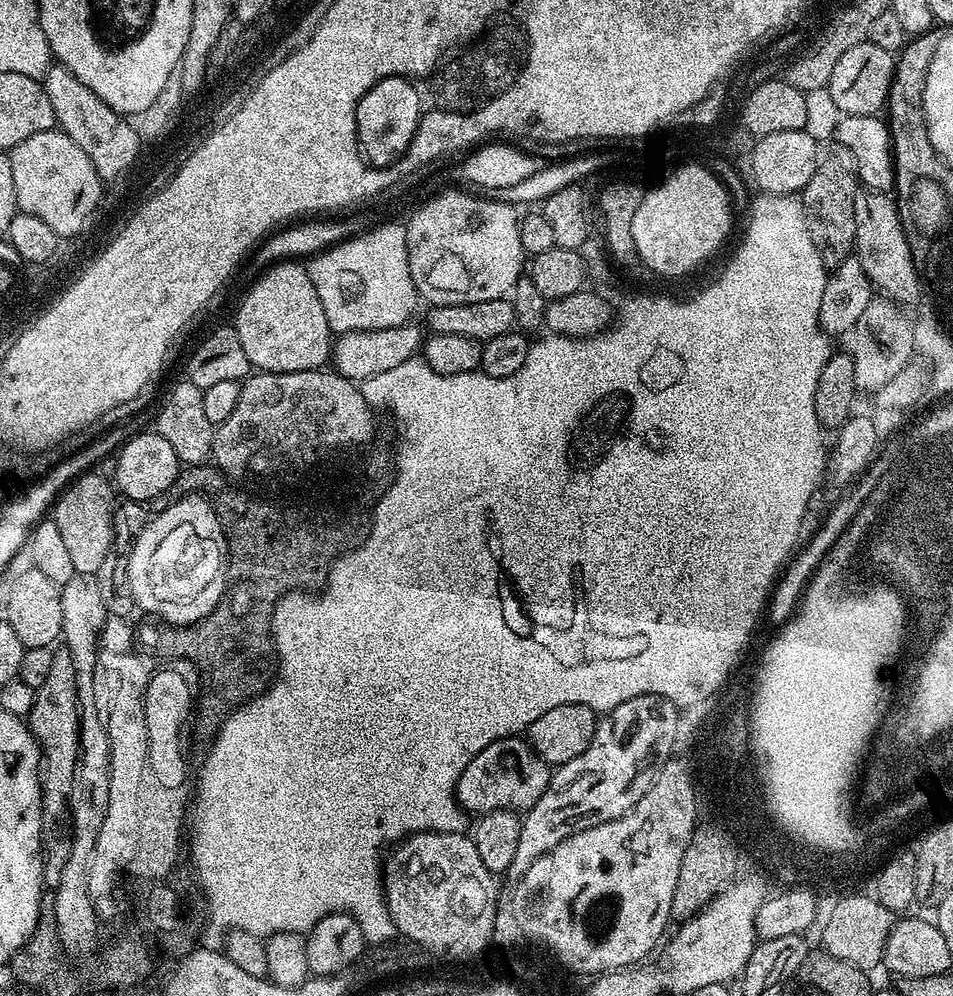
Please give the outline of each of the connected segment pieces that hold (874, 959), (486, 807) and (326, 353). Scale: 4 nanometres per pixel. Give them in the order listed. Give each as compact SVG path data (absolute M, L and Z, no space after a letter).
M864 892L843 895L832 908L822 930L822 942L825 953L854 965L860 971L881 965L885 942L892 931L896 916L878 903L874 896Z
M523 739L495 740L468 763L466 770L462 770L456 783L456 803L468 814L492 813L500 809L527 810L542 798L552 774L550 765L541 760Z
M276 262L271 265L263 273L264 276L248 293L244 296L244 301L240 304L240 309L236 312L236 321L234 321L234 327L238 338L242 342L242 350L246 350L246 358L248 359L249 365L253 369L262 372L311 372L319 369L321 366L327 365L330 360L330 329L328 327L328 319L326 318L326 312L322 310L322 302L318 298L318 292L314 286L311 276L308 275L308 269L302 263L294 264L298 262Z

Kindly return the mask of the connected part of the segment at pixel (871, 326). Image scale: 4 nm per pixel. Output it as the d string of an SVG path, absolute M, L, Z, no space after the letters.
M885 296L873 297L872 301L869 302L862 319L862 328L869 332L870 342L864 342L857 350L854 350L854 356L857 360L855 364L855 382L859 391L863 393L866 391L869 394L876 393L882 387L885 387L890 380L894 380L904 367L911 363L916 352L914 348L914 332L911 319L909 316L907 318L902 311L904 310L895 301Z

